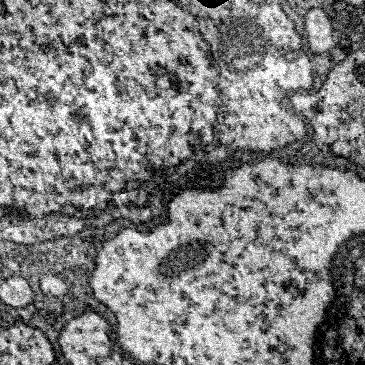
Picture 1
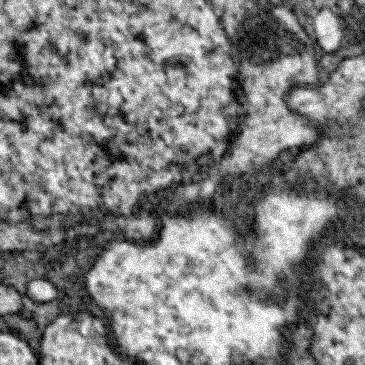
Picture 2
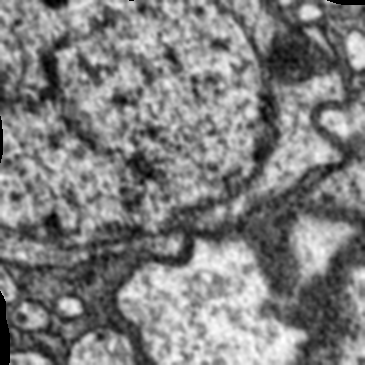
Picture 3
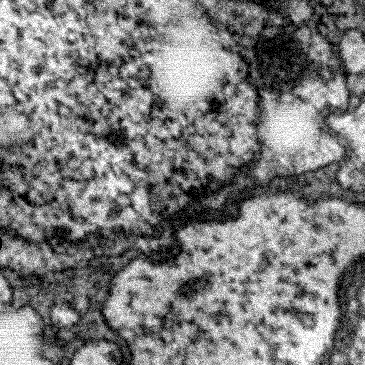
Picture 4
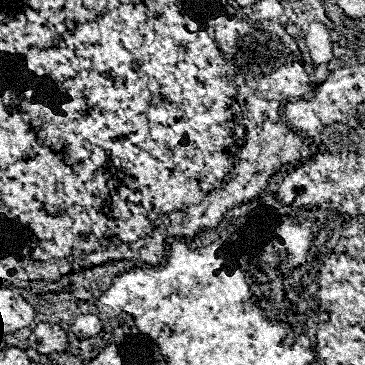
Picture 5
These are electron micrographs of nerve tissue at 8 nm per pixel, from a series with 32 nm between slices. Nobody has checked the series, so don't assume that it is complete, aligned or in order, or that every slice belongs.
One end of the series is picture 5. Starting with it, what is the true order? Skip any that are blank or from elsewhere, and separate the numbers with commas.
5, 3, 2, 4, 1

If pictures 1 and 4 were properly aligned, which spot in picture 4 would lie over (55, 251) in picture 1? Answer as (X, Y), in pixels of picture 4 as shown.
(64, 280)

